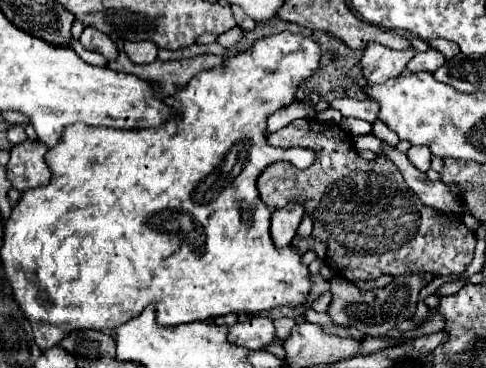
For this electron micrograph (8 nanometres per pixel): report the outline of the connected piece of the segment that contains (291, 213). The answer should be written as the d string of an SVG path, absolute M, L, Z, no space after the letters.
M285 205L283 209L275 209L271 215L271 239L277 249L287 247L295 237L295 231L303 219L301 205Z

